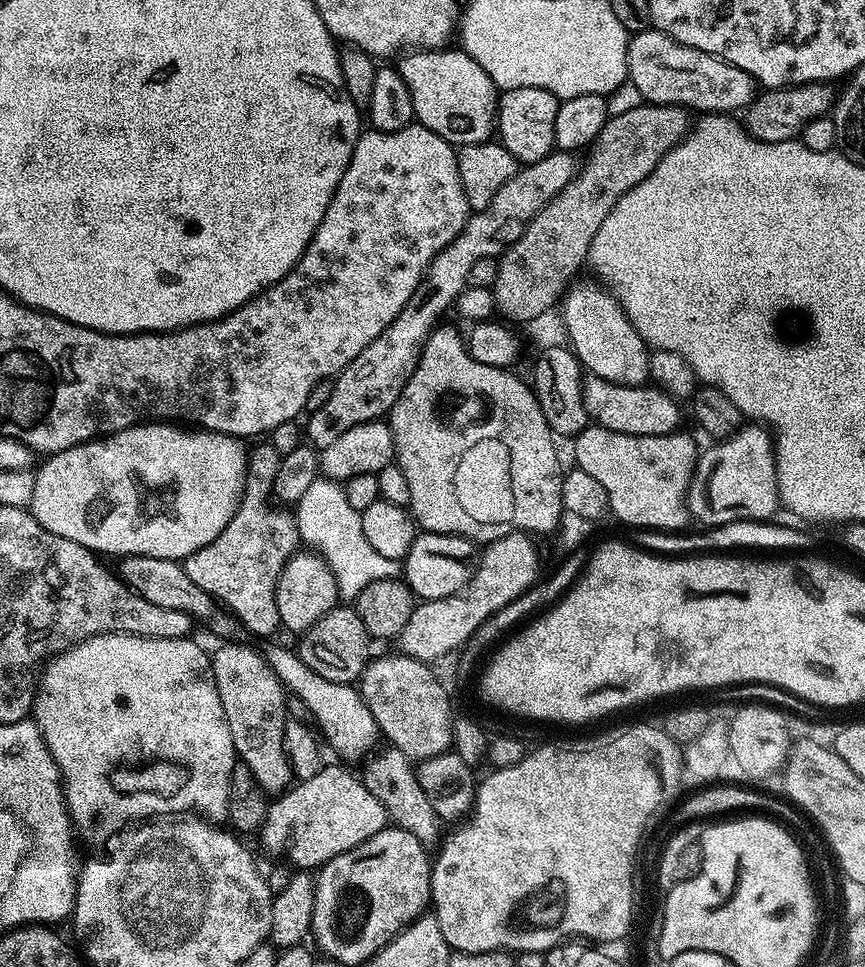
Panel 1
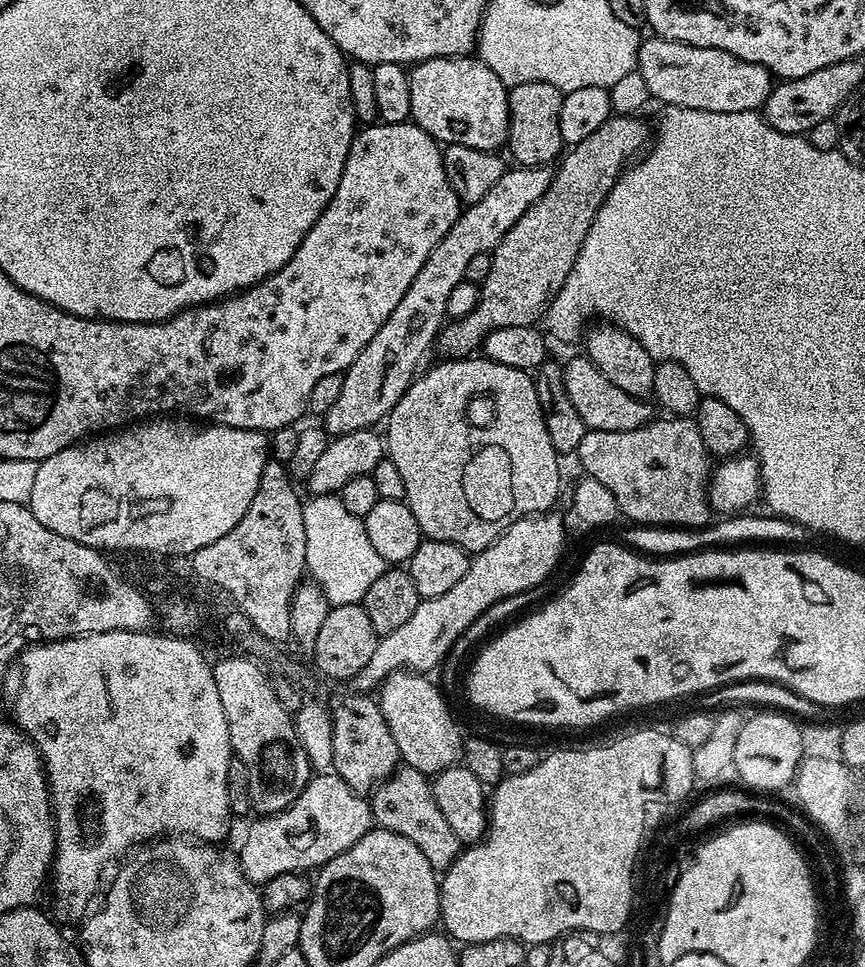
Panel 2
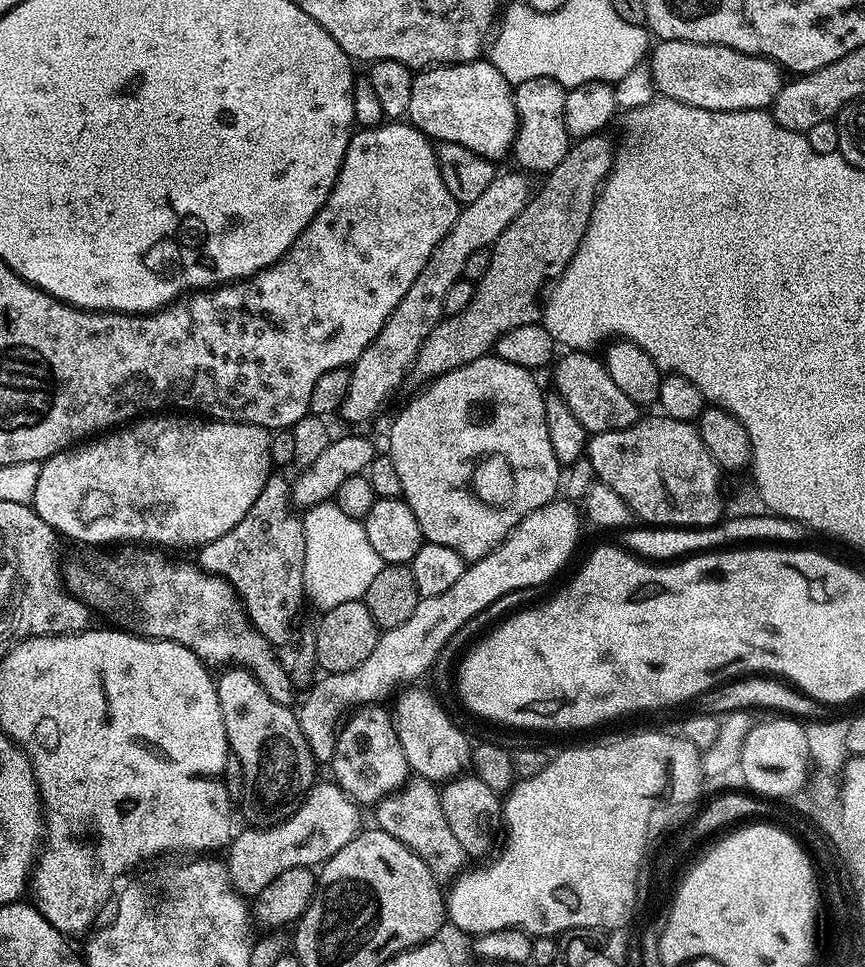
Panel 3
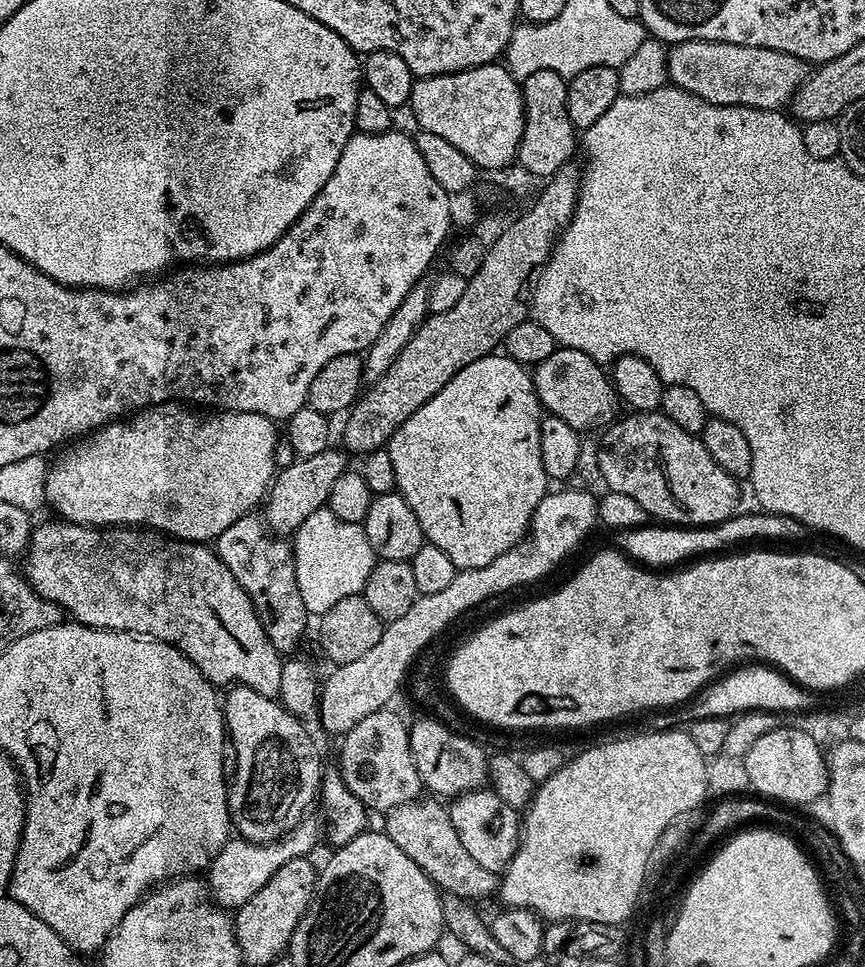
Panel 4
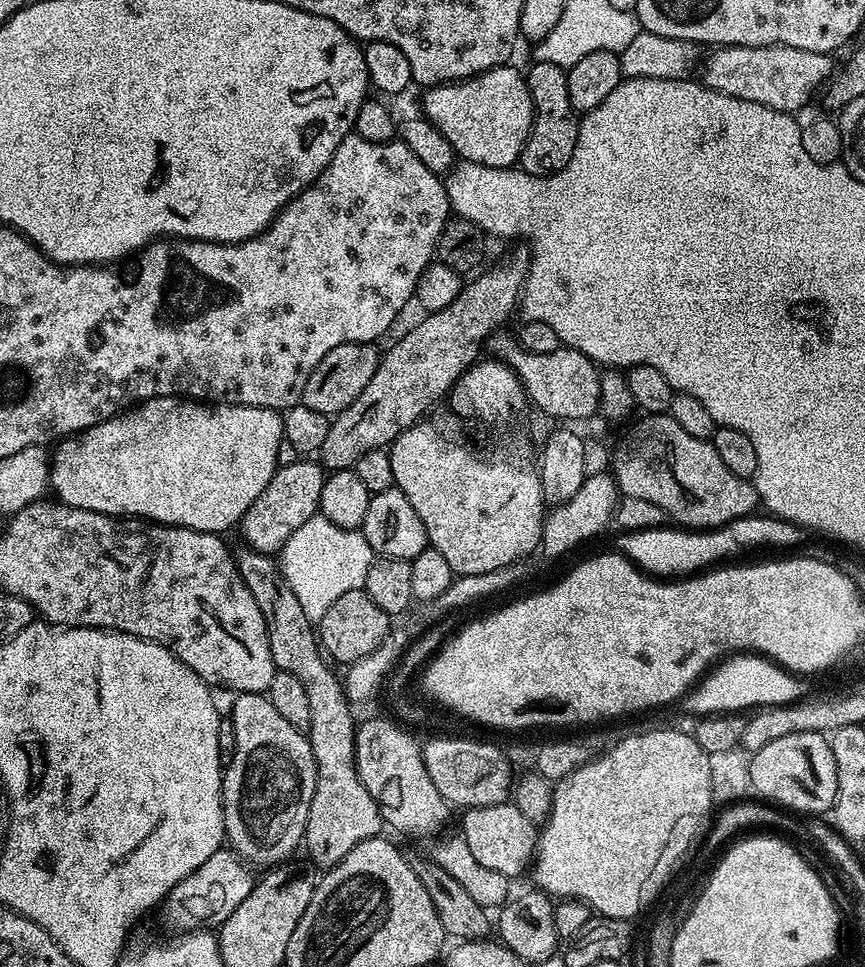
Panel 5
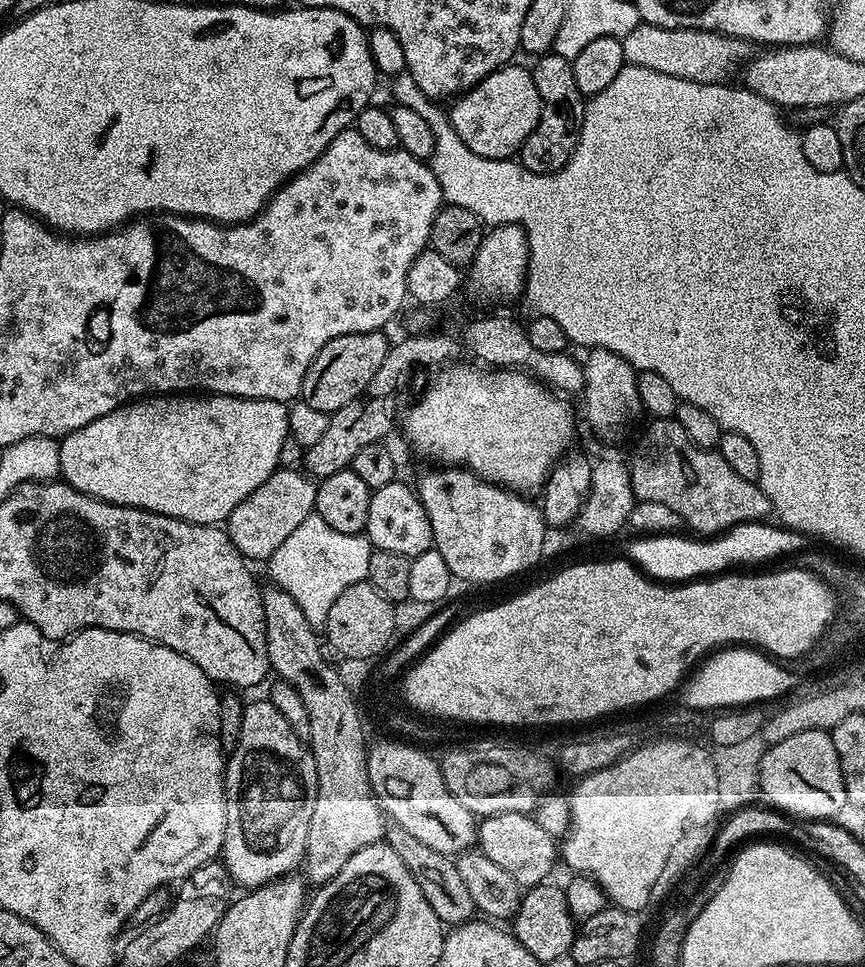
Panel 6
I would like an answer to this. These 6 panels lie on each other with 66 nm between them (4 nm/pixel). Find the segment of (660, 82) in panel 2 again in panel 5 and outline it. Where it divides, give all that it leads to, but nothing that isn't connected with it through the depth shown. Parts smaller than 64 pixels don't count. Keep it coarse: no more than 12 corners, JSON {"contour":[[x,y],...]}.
{"contour":[[716,46],[702,82],[799,113],[834,71],[827,52]]}

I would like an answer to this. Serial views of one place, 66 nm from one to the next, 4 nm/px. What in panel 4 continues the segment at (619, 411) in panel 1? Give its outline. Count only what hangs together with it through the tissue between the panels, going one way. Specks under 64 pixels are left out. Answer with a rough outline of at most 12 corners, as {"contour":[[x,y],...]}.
{"contour":[[557,347],[535,365],[541,409],[581,434],[617,419],[609,373]]}

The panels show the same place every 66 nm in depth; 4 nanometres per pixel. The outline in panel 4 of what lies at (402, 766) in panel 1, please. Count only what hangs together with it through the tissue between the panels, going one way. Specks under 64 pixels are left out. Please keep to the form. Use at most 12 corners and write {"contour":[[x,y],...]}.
{"contour":[[439,799],[390,809],[384,835],[465,902],[498,888]]}

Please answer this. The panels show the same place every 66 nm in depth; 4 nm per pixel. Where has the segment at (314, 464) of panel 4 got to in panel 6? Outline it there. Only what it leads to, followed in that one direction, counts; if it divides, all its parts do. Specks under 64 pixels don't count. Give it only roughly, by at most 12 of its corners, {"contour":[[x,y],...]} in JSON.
{"contour":[[279,467],[234,506],[226,531],[264,562],[313,515],[316,484]]}

